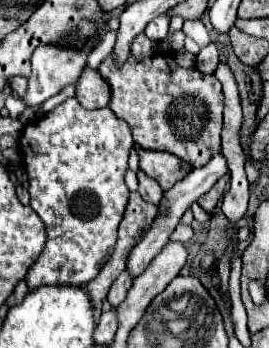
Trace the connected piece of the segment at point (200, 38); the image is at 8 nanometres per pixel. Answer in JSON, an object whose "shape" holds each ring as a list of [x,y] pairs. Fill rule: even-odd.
{"shape":[[[196,19],[196,21],[184,21],[184,33],[188,35],[188,37],[192,37],[200,47],[206,47],[208,43],[212,43],[212,39],[210,39],[210,33],[208,33],[208,29],[204,27],[204,23],[200,21],[200,19]]]}

